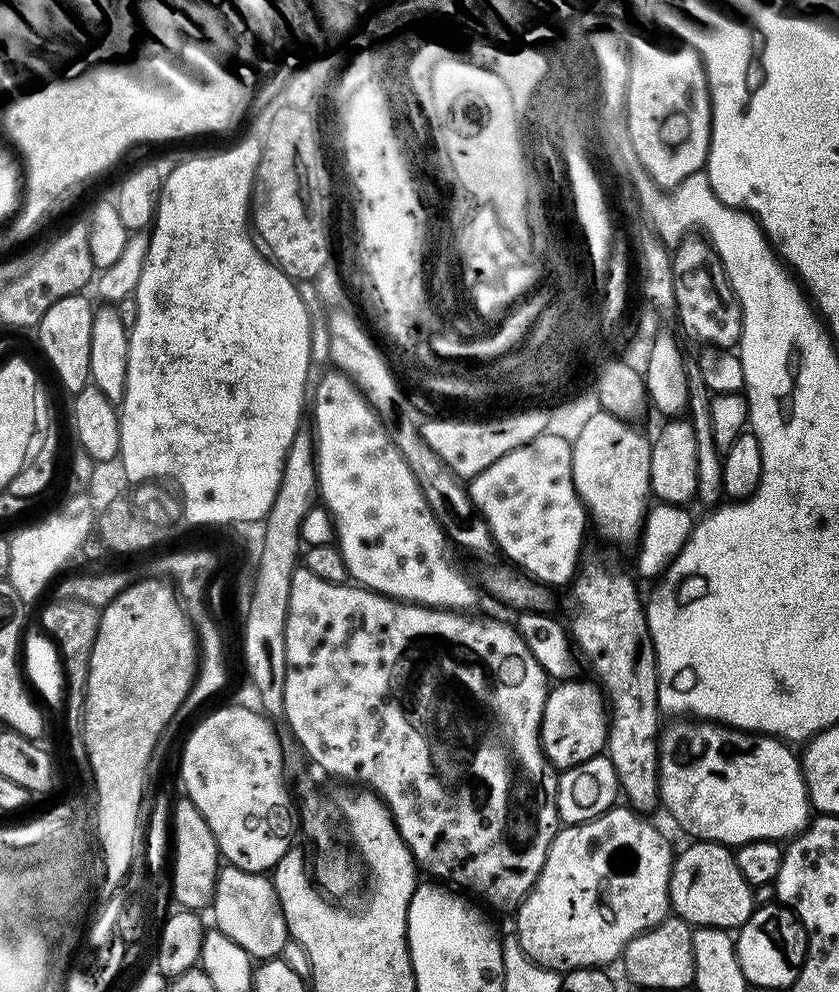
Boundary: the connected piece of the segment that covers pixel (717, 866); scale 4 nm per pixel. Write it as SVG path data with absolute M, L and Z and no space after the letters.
M701 840L692 842L692 845L681 856L679 853L678 862L673 863L670 900L673 905L680 904L679 911L684 919L693 926L738 930L754 911L754 888L748 884L747 878L739 870L733 849L729 845Z

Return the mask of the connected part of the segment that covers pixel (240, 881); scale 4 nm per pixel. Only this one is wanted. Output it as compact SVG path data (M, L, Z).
M231 866L221 867L216 875L216 896L210 905L211 912L216 919L214 928L232 939L253 961L277 959L289 942L286 918L267 875Z

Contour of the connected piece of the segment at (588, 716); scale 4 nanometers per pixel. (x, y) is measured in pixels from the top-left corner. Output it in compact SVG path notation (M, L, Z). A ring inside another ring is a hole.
M581 678L560 683L549 691L544 721L541 724L541 744L553 768L573 768L590 758L601 755L608 743L610 708L606 697L595 683L587 684Z

